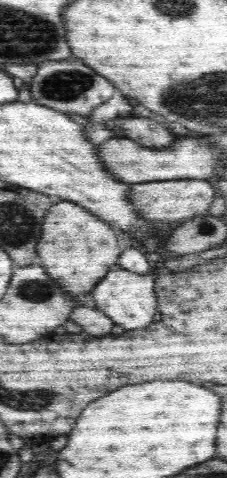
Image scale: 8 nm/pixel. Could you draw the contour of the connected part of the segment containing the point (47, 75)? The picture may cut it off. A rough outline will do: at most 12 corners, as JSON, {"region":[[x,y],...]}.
{"region":[[80,61],[39,64],[32,101],[86,117],[117,92]]}

